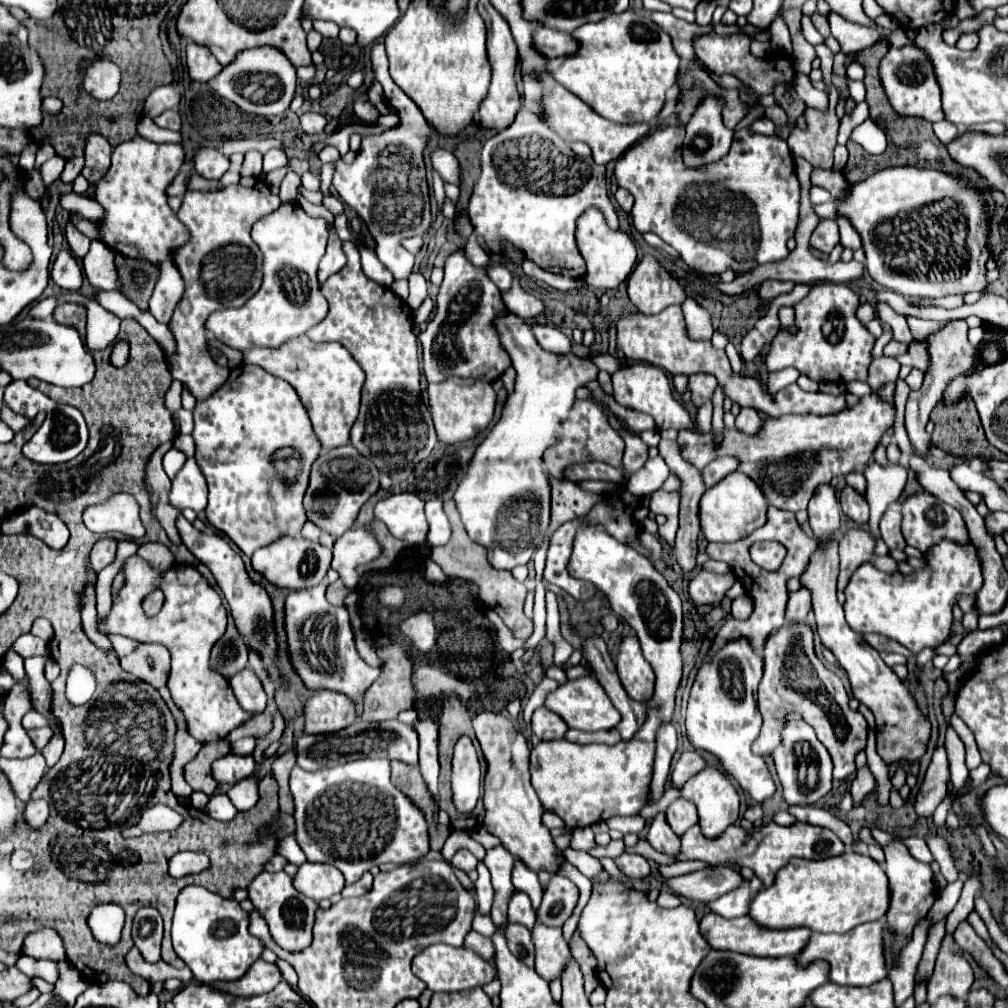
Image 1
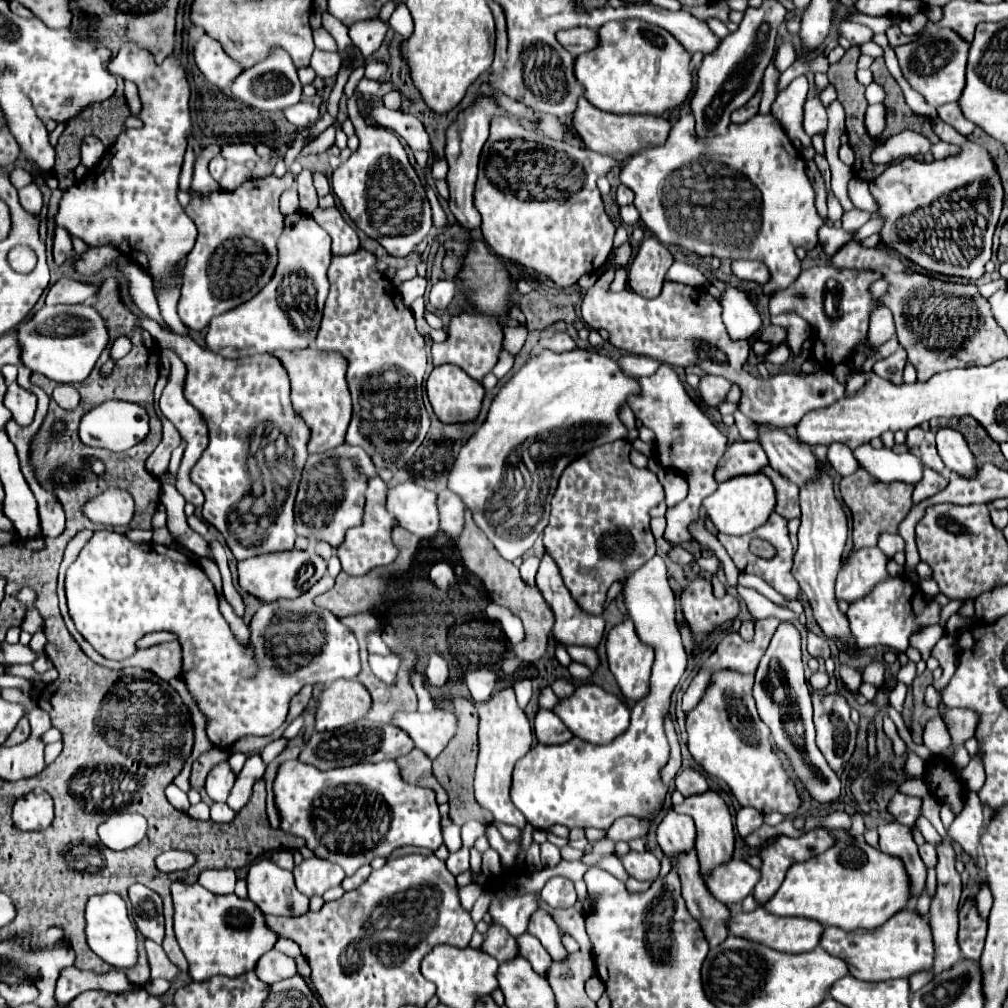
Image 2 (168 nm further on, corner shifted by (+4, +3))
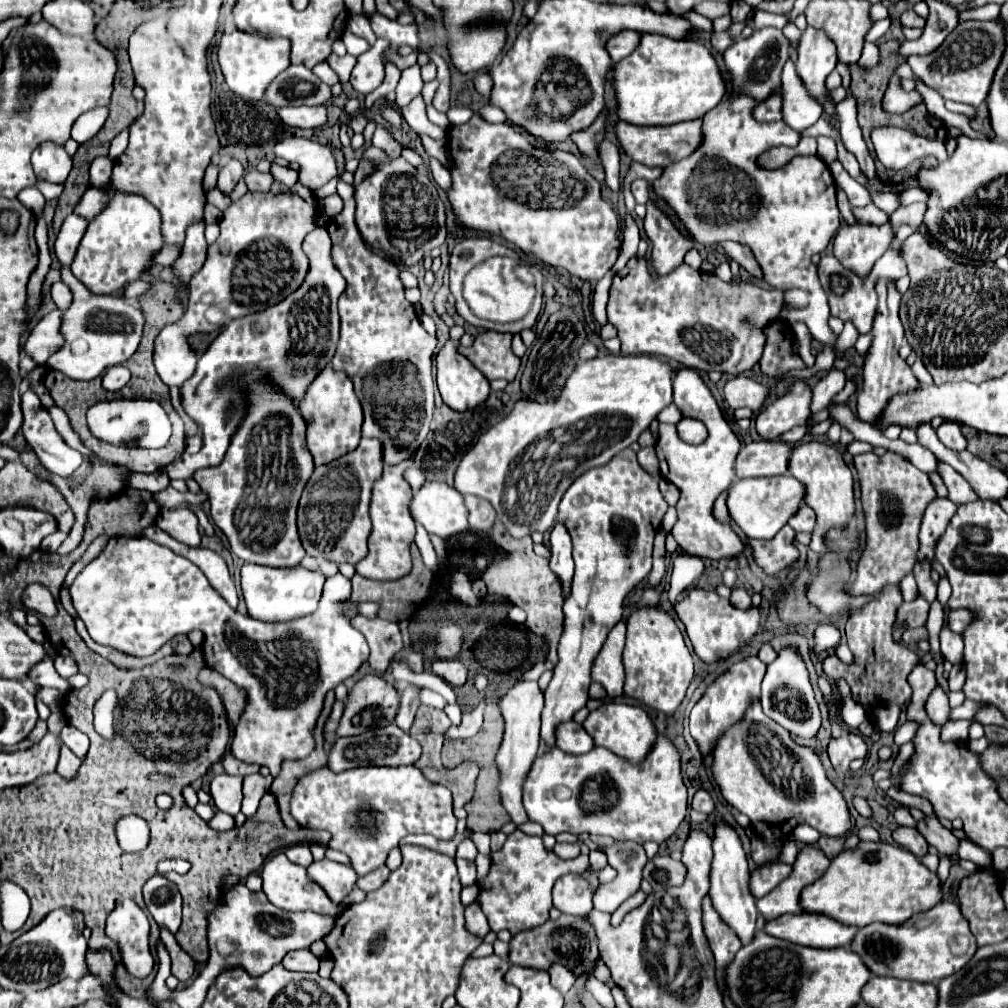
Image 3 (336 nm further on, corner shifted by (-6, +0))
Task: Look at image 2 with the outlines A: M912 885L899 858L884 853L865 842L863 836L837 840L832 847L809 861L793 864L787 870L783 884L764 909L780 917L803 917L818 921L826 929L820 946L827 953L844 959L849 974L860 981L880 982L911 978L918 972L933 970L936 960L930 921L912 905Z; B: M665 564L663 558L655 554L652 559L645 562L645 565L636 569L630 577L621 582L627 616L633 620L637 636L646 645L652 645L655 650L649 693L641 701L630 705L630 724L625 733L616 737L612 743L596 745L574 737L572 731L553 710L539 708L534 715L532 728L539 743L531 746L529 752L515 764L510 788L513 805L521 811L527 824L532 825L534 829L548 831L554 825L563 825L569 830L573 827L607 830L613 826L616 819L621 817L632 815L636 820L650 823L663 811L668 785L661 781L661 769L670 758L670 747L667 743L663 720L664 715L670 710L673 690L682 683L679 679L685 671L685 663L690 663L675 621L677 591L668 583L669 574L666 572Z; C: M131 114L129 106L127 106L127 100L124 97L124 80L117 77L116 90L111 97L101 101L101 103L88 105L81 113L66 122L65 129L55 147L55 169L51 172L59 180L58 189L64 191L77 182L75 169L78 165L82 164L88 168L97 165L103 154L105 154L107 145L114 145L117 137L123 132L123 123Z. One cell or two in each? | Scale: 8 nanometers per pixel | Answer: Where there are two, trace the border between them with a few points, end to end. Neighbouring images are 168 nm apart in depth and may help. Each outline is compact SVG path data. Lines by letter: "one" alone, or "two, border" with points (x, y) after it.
A: two, border (911, 905), (893, 914), (877, 928), (848, 930), (834, 925), (826, 927)
B: two, border (573, 737), (561, 743), (544, 744), (539, 742)
C: two, border (106, 145), (96, 136), (90, 135), (81, 145), (81, 163)

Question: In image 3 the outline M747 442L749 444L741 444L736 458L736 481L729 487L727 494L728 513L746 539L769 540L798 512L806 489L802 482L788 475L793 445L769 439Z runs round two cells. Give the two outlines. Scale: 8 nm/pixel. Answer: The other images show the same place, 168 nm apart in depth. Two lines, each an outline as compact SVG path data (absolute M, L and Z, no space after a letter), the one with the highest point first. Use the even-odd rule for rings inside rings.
M769 439L747 442L741 444L736 458L736 479L788 475L793 445Z
M791 475L736 479L728 490L729 517L746 539L760 540L773 538L788 523L791 516L798 512L806 493L804 484Z

